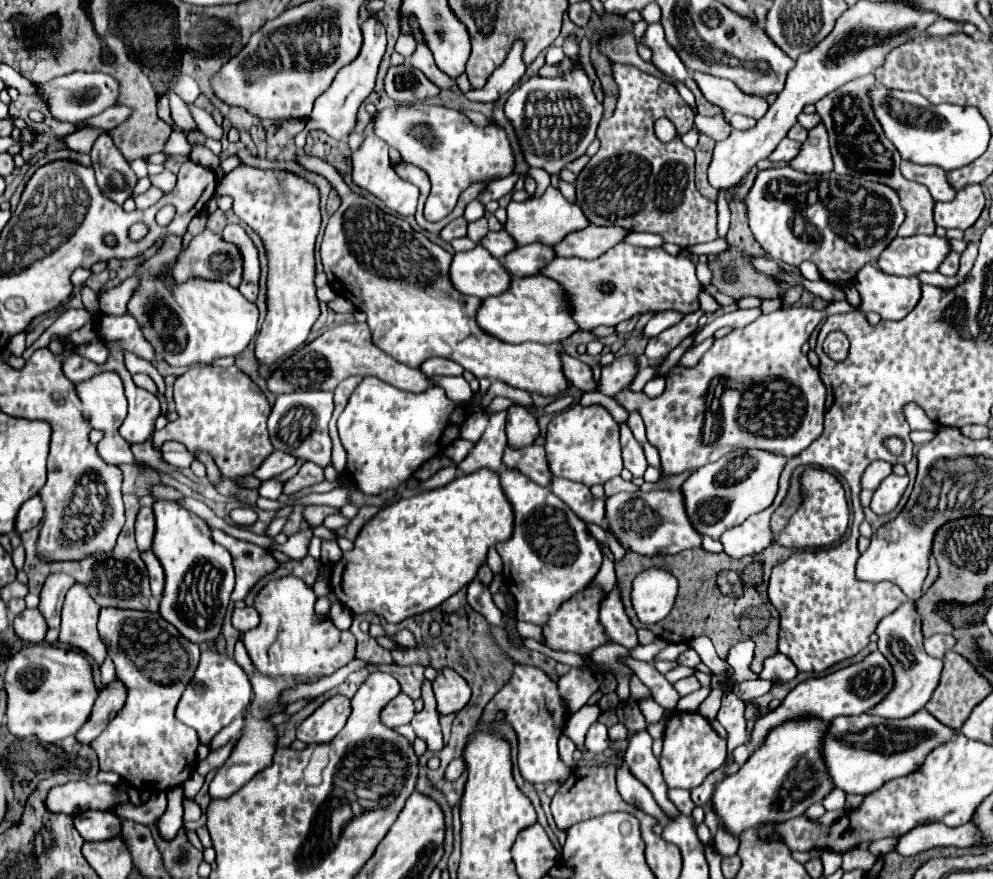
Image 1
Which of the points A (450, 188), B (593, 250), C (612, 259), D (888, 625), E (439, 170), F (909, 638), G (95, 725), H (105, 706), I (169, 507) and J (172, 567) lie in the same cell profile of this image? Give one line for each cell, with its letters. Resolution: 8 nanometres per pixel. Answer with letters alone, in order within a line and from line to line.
A E
B
C
D F
G H
I J

